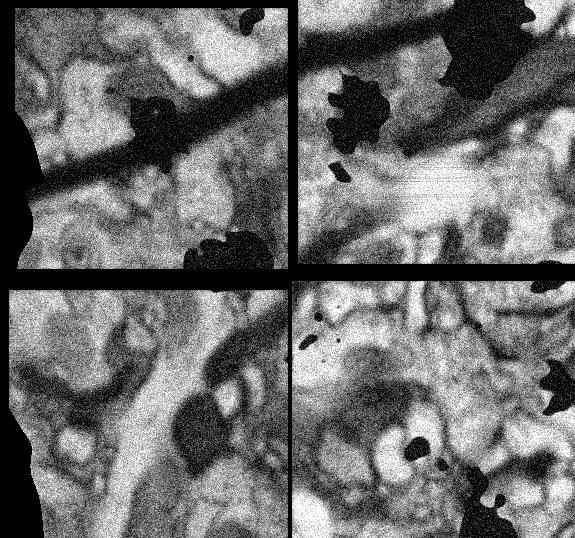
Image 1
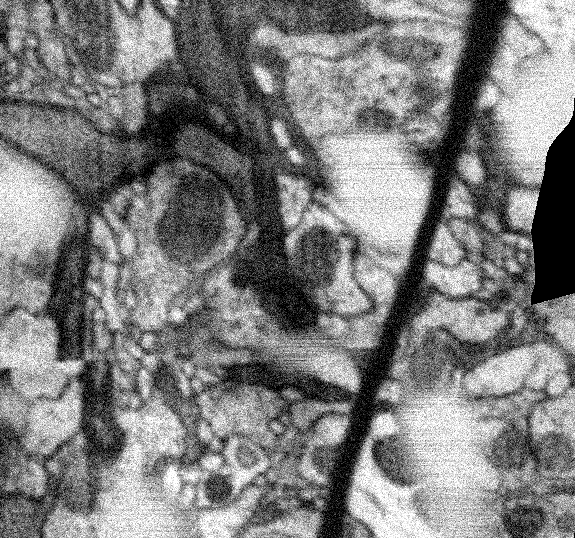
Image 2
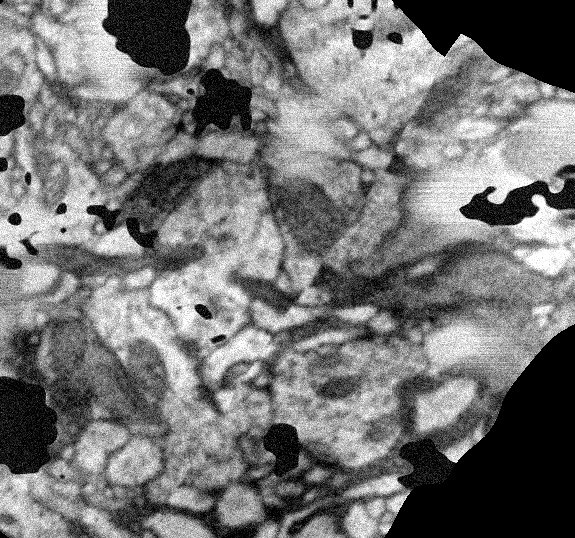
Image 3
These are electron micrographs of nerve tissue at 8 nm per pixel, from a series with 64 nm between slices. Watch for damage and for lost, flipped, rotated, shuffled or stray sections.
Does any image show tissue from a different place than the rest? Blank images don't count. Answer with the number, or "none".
none

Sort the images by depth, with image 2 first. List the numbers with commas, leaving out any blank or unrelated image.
2, 1, 3

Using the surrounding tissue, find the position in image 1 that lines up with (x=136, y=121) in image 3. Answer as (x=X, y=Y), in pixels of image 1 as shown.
(x=194, y=184)

